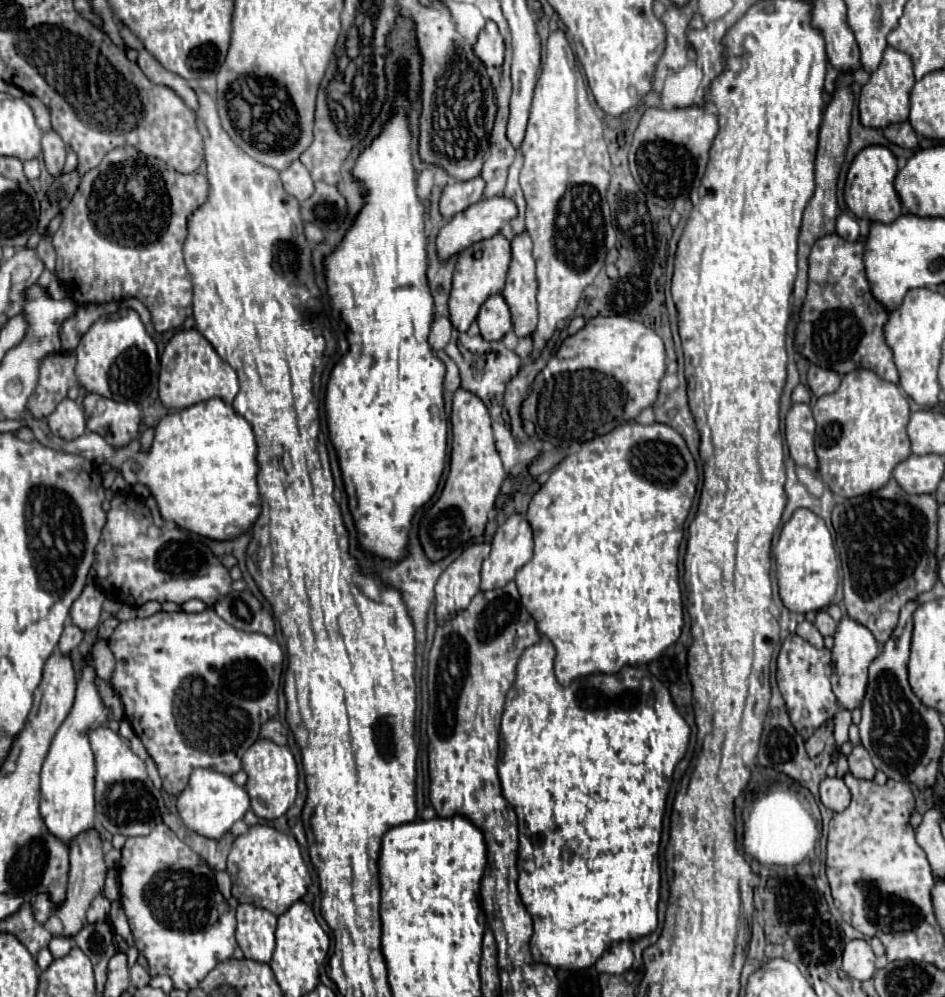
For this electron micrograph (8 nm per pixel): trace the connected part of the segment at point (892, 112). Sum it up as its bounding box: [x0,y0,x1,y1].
[860,47,914,129]

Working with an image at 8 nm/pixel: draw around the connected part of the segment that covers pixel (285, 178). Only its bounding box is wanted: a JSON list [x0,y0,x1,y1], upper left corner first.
[280,161,314,201]

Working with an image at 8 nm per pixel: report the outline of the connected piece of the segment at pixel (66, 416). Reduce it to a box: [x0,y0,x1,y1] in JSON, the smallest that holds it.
[48,399,86,441]

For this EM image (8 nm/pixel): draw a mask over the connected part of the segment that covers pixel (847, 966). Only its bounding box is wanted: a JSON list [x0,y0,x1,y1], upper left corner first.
[844,933,876,981]

